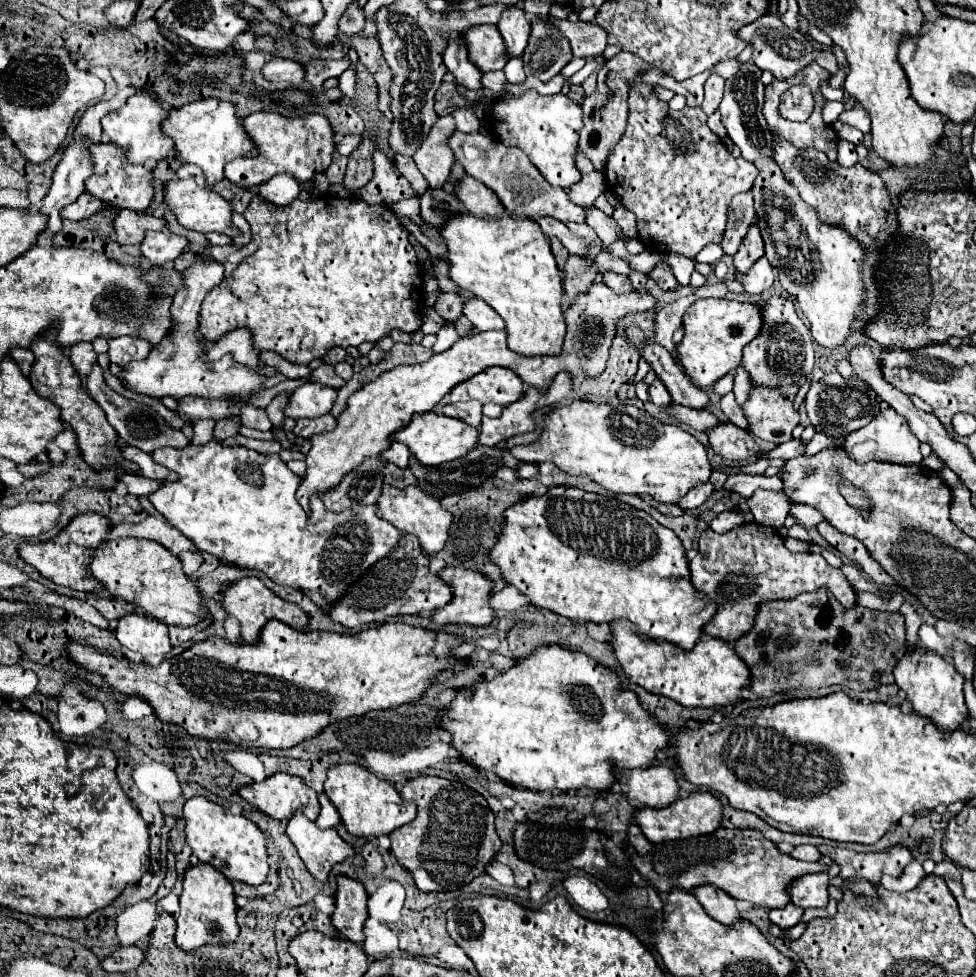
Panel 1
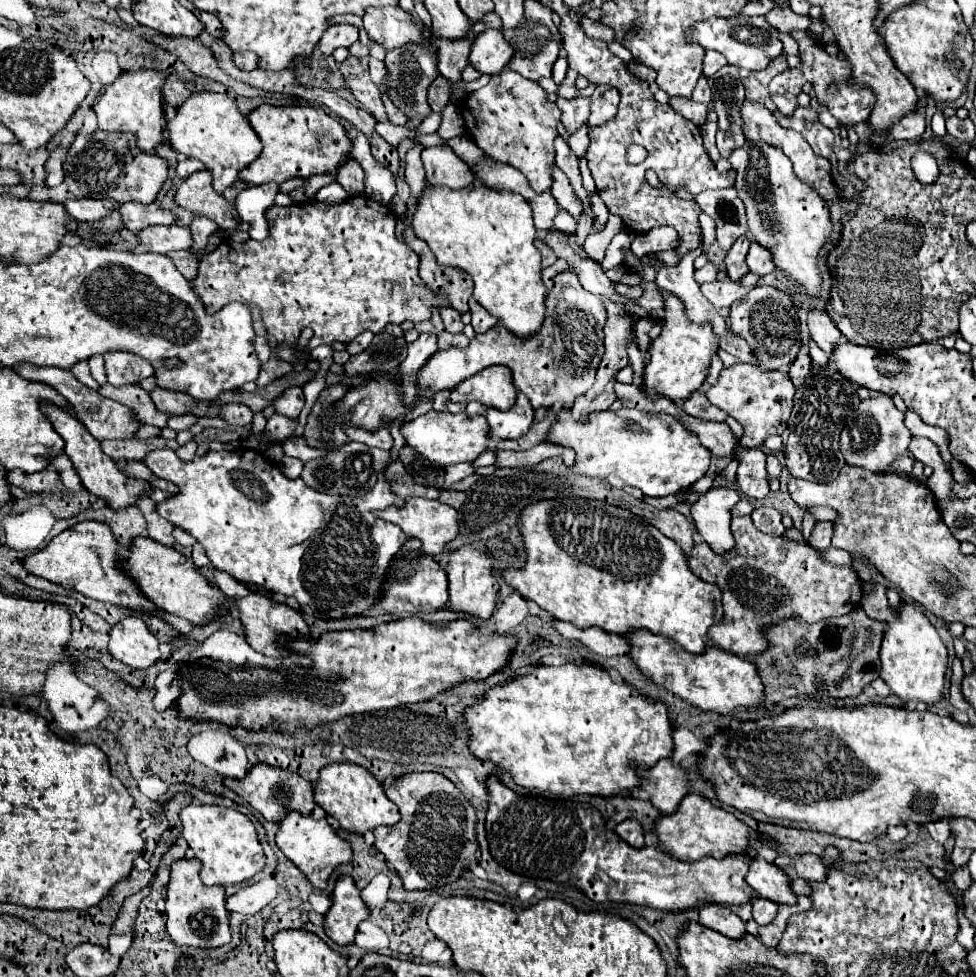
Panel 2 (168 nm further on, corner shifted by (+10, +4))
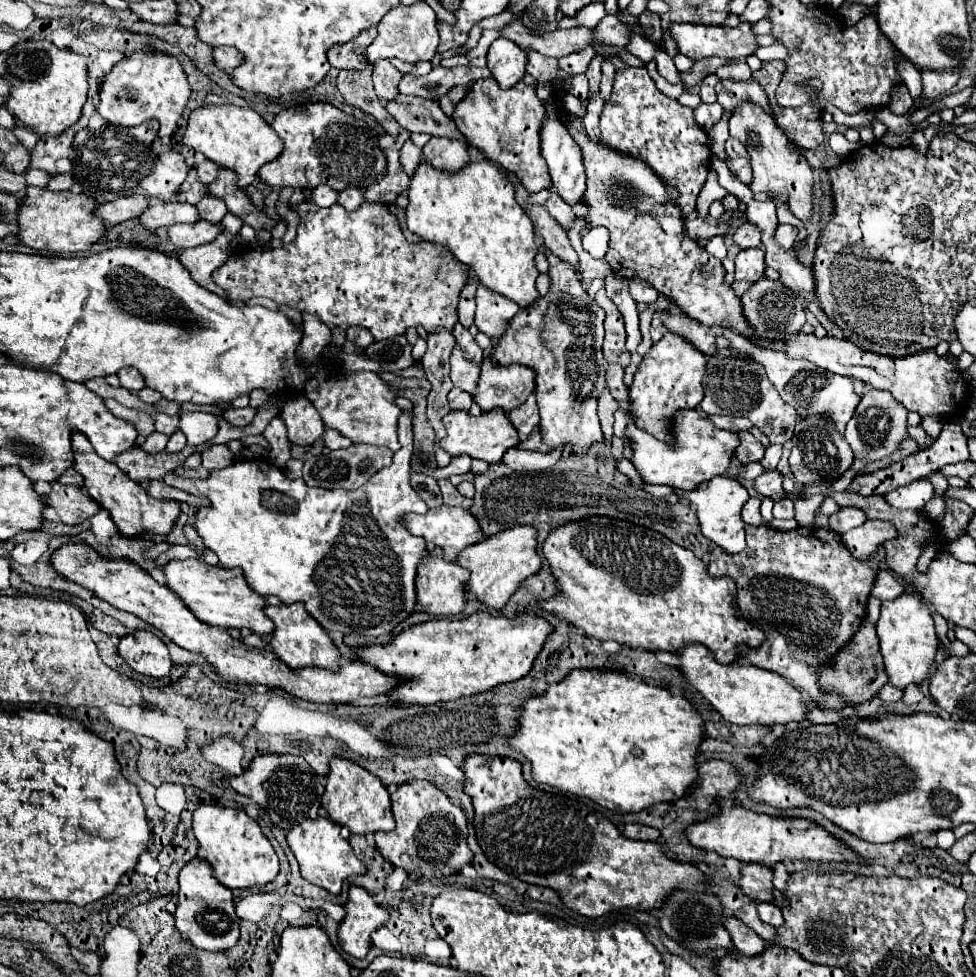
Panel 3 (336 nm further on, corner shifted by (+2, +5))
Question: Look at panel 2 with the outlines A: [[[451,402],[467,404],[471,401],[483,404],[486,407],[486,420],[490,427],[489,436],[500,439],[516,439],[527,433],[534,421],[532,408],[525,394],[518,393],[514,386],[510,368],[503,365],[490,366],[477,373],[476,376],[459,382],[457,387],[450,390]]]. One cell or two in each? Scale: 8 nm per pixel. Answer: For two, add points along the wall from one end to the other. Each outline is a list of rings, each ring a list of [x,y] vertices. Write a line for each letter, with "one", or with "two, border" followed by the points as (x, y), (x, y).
A: two, border (518, 393), (514, 402), (507, 409), (501, 410), (495, 407), (486, 409)

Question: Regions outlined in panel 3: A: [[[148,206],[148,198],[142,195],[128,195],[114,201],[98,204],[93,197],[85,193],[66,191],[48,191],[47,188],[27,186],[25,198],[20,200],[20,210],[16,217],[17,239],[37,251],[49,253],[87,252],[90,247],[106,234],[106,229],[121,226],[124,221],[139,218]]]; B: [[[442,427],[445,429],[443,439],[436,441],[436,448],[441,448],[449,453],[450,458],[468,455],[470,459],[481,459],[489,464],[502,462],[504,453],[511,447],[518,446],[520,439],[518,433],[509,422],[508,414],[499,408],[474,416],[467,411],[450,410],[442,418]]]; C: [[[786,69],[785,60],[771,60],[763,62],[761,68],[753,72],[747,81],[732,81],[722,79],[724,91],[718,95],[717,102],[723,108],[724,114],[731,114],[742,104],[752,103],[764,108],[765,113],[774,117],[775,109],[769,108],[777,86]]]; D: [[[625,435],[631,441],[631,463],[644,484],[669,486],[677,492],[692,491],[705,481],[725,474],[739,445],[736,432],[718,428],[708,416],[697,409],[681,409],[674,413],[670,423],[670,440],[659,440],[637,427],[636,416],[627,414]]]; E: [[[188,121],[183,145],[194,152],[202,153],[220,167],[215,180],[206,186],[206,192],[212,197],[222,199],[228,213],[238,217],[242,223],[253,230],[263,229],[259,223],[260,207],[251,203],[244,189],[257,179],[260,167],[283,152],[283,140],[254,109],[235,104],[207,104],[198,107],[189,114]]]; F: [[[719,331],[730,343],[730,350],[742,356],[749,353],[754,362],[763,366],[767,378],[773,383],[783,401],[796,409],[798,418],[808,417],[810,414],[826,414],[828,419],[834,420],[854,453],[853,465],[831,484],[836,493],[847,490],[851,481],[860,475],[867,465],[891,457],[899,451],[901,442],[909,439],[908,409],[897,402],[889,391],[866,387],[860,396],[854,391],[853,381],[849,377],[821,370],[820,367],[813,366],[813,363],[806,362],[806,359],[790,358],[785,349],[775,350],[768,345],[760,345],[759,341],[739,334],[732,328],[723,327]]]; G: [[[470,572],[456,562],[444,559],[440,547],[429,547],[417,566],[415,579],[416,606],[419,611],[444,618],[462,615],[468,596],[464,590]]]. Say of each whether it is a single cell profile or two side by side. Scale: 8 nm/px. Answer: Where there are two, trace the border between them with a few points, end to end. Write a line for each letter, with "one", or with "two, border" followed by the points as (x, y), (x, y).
A: two, border (98, 204), (93, 209), (93, 212), (102, 220), (106, 228)
B: one
C: two, border (750, 78), (761, 88), (771, 97)
D: one
E: two, border (220, 168), (229, 168), (234, 173), (236, 184), (243, 190)
F: two, border (860, 396), (850, 419), (845, 425), (843, 433)
G: one

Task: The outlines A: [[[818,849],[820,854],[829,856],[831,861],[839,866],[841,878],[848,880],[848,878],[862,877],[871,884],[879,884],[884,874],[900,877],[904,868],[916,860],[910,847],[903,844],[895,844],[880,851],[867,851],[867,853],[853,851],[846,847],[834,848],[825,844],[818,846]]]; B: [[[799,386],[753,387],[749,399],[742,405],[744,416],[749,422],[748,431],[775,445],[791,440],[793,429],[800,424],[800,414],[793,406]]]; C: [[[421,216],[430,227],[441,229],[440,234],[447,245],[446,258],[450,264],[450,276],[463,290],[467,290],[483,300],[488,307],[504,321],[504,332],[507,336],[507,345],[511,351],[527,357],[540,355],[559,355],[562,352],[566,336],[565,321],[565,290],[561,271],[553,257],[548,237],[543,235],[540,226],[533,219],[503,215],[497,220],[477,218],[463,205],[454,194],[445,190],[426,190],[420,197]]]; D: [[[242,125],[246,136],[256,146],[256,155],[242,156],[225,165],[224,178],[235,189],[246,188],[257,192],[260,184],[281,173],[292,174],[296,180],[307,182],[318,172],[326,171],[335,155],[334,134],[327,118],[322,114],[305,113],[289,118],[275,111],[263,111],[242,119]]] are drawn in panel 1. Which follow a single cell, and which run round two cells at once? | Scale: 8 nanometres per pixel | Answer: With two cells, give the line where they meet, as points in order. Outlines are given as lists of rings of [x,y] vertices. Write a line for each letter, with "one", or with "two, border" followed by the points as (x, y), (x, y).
A: one
B: one
C: two, border (467, 213), (451, 218), (441, 229)
D: one

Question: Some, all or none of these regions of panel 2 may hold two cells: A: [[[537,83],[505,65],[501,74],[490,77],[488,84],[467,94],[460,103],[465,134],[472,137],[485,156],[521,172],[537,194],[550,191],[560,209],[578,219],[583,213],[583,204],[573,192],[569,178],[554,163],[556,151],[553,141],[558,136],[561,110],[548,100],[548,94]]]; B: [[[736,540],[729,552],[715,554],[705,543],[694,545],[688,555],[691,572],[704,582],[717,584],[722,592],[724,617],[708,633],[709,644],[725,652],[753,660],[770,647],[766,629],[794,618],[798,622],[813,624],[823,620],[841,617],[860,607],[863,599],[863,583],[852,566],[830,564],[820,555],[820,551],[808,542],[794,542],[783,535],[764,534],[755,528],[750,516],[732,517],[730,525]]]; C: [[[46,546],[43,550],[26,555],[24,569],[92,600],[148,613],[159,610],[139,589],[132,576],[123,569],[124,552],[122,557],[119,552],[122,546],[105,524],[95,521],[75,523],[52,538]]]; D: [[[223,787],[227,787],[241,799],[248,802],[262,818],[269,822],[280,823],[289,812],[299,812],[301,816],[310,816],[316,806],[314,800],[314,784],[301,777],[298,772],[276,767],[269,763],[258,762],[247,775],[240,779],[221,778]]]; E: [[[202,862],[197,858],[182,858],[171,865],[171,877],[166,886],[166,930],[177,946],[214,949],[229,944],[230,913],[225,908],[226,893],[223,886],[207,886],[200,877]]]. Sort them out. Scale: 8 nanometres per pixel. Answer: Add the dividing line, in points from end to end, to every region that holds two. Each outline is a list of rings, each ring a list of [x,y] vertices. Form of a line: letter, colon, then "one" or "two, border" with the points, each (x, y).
A: two, border (553, 163), (550, 165), (549, 172), (551, 178), (550, 190)
B: one
C: one
D: one
E: one

